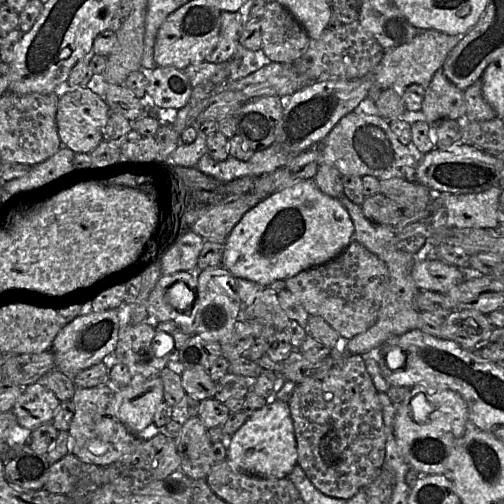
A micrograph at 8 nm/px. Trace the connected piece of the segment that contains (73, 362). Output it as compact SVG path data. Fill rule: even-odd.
M118 309L91 312L78 315L64 325L53 340L51 350L55 357L55 369L74 378L80 371L101 361L107 361L113 354L118 341L121 320Z

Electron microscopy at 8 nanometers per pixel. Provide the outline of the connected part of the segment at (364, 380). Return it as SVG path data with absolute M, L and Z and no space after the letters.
M347 353L322 379L296 384L288 406L297 443L297 464L323 494L349 500L384 468L386 434L378 394L360 354Z

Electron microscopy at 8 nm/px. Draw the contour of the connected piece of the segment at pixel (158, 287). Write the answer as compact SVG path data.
M193 268L187 271L178 271L170 275L162 276L151 291L147 300L148 314L153 315L159 322L175 319L182 315L185 309L193 310L196 301L196 288L201 270Z

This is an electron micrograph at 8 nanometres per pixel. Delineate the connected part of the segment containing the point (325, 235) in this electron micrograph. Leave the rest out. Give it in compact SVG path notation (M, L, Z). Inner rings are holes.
M304 180L276 190L242 216L224 242L222 266L236 278L267 286L276 280L286 280L301 271L330 262L353 240L354 224L340 199L321 192L314 180Z

